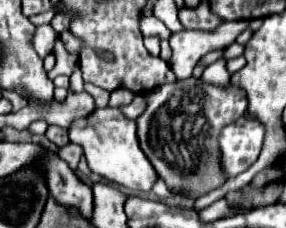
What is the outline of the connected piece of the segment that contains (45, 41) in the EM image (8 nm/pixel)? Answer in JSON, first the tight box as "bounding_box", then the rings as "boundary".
{"bounding_box":[33,25,59,59],"boundary":[[[51,25],[37,27],[37,33],[33,37],[33,47],[35,47],[37,55],[41,55],[41,59],[53,51],[53,45],[55,45],[57,37],[59,37],[59,33]]]}

